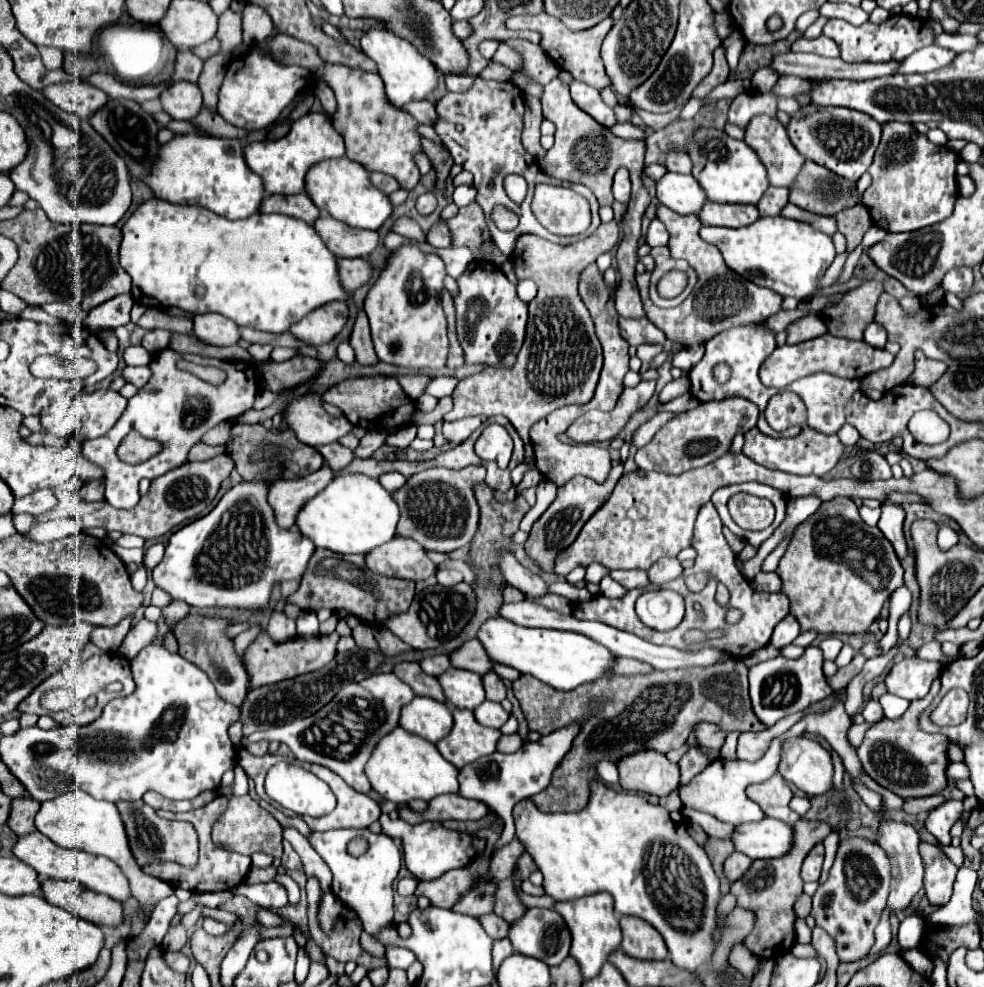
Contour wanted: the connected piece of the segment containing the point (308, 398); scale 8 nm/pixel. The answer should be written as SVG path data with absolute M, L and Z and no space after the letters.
M303 395L285 409L285 423L295 431L299 441L311 447L337 443L351 431L349 419L337 419L323 411L321 395Z

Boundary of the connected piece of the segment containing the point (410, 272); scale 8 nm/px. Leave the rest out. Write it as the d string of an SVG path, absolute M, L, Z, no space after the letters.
M413 245L393 251L387 267L365 299L365 313L379 361L411 371L439 371L447 363L449 337L447 319L441 307L447 269L439 255L423 253Z

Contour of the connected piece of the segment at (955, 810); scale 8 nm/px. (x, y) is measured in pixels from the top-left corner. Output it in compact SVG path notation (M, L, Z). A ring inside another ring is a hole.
M945 801L943 805L939 805L937 809L933 809L927 819L925 819L925 829L937 837L937 841L941 845L951 845L951 835L949 829L953 827L953 823L959 819L963 811L963 803L961 801Z

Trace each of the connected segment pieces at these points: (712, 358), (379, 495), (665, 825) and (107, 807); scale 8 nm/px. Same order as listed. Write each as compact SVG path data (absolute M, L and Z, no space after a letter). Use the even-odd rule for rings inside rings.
M755 323L755 325L739 325L739 327L731 327L731 329L725 329L723 333L715 335L707 345L705 345L705 355L703 359L689 371L689 379L691 383L701 383L701 391L697 391L697 399L701 401L709 401L709 399L725 399L725 397L745 397L753 403L759 405L761 409L761 415L759 415L759 431L765 433L765 435L771 435L771 437L793 437L801 431L799 425L793 425L789 427L787 431L779 433L775 429L771 429L771 425L767 423L763 411L765 411L765 405L767 401L775 395L775 389L767 389L761 385L759 381L759 365L763 363L763 359L777 347L775 343L775 333L771 329L765 329L763 325ZM769 331L769 333L767 333ZM725 363L727 367L731 367L731 377L727 383L717 383L715 377L713 377L713 369L717 365Z
M337 475L331 485L327 485L325 493L313 497L303 507L303 513L297 517L299 531L309 537L317 547L331 549L335 553L359 553L367 555L375 547L391 541L397 535L399 523L399 505L393 495L379 485L377 479L369 479L363 475Z
M595 781L595 785L591 785L591 799L589 805L585 809L581 809L579 813L541 813L539 809L535 809L535 805L529 799L519 801L519 805L515 805L513 809L513 817L515 817L515 827L517 827L517 839L523 841L523 845L527 845L527 851L533 855L539 871L543 873L545 881L543 881L543 889L547 895L551 895L555 901L573 901L585 895L593 895L599 891L607 891L613 895L615 899L615 911L619 915L633 915L639 917L643 921L647 921L649 925L653 925L665 939L667 949L669 949L669 957L671 961L687 971L699 971L705 963L711 963L711 957L715 953L717 947L717 939L713 937L715 933L715 905L719 901L719 879L711 867L711 861L705 853L705 849L701 849L685 831L685 823L673 821L673 815L657 805L651 805L645 797L641 795L633 795L633 793L623 793L623 791L615 791L611 787L607 787L603 781Z
M71 791L67 795L55 797L51 801L43 801L41 809L35 817L35 825L43 835L47 835L59 847L79 849L79 851L87 851L91 855L105 855L111 861L115 861L127 873L127 879L131 881L133 897L137 901L141 901L141 907L145 911L147 921L151 919L151 913L153 913L155 905L163 897L173 895L171 885L167 885L163 881L157 881L157 879L151 879L151 877L141 873L141 869L139 869L139 865L137 865L137 861L131 853L129 841L127 841L125 823L123 823L121 815L119 815L119 811L113 803L99 801L99 799L95 799L95 797L91 797L89 793L83 793L83 791Z

